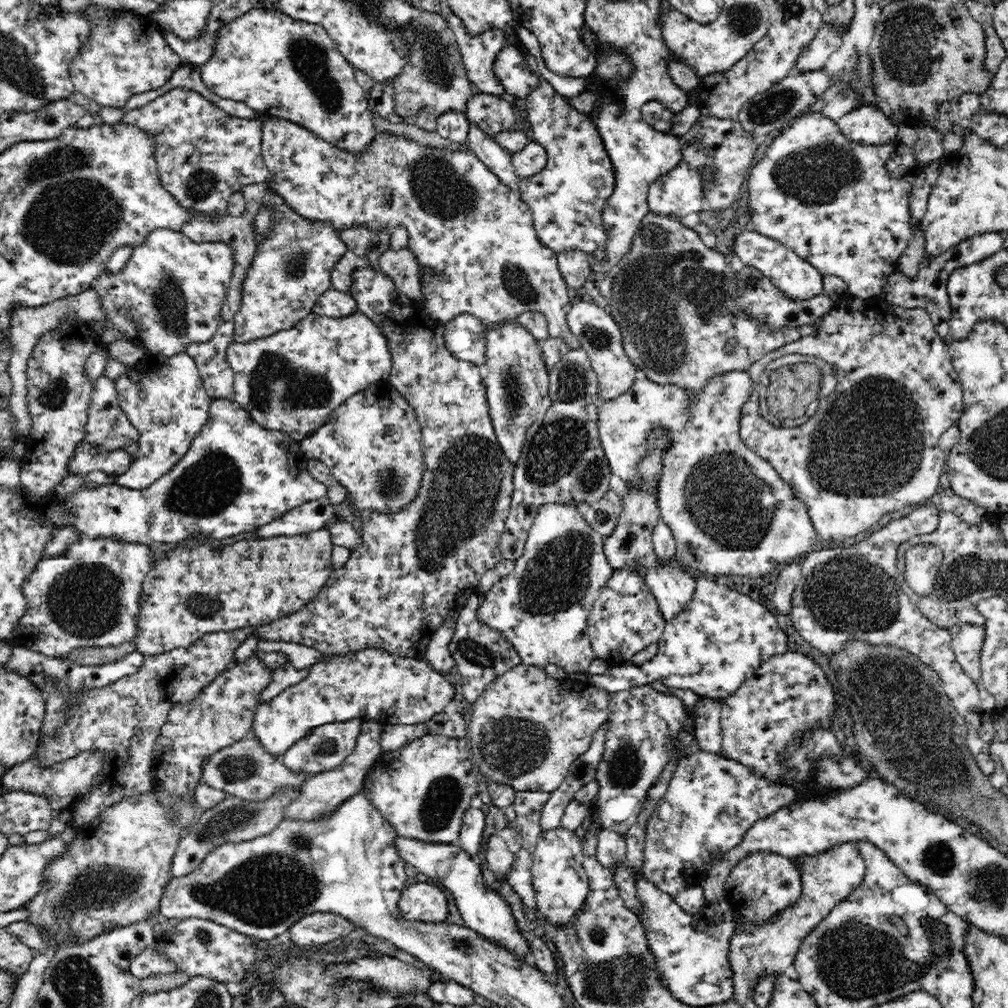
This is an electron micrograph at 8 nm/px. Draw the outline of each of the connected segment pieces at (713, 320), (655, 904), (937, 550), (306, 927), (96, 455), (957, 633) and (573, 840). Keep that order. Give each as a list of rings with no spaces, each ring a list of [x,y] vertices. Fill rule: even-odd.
[[[650,210],[632,238],[631,249],[615,265],[606,268],[597,284],[600,294],[606,299],[606,310],[613,316],[622,334],[624,352],[635,368],[656,384],[685,388],[690,397],[698,396],[714,376],[733,371],[744,373],[766,352],[803,336],[817,335],[821,323],[819,319],[802,327],[770,331],[769,324],[746,315],[746,311],[736,307],[737,275],[730,267],[729,256],[708,247],[700,235],[682,225],[679,218],[655,214]],[[731,339],[737,340],[737,345],[730,355],[725,349]]]
[[[630,869],[637,889],[638,901],[644,912],[641,924],[645,929],[647,946],[657,961],[662,984],[683,1004],[705,1007],[722,1004],[733,996],[733,972],[729,963],[730,936],[734,935],[733,909],[723,900],[716,906],[705,906],[691,915],[643,876],[642,870]]]
[[[933,543],[914,545],[905,556],[904,576],[910,588],[918,594],[930,594],[942,564],[942,549]]]
[[[316,912],[288,928],[290,941],[297,947],[326,944],[350,934],[357,928],[344,917],[332,912]]]
[[[84,442],[78,444],[74,455],[70,458],[68,468],[74,474],[88,474],[94,471],[118,477],[125,473],[135,461],[135,456],[128,453],[125,448],[114,448],[107,452],[97,450],[93,444]]]
[[[961,624],[948,630],[952,636],[952,648],[958,664],[975,682],[981,675],[980,652],[985,642],[984,626]]]
[[[564,826],[541,830],[538,845],[534,850],[531,869],[532,885],[535,891],[536,909],[552,925],[570,925],[578,916],[589,890],[589,879],[583,868],[583,849],[580,836],[575,830]]]

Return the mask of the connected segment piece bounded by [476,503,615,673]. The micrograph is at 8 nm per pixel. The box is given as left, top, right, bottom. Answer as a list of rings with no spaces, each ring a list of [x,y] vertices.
[[[558,503],[542,506],[533,520],[532,528],[529,530],[528,538],[523,548],[523,554],[515,560],[514,570],[510,572],[508,576],[494,584],[490,590],[478,593],[478,599],[480,599],[478,608],[476,608],[476,619],[478,619],[478,623],[502,632],[502,635],[506,636],[507,640],[513,645],[513,648],[516,649],[518,655],[520,655],[522,664],[536,665],[536,667],[545,667],[547,664],[555,664],[563,668],[566,673],[587,672],[590,662],[593,662],[596,657],[594,656],[594,651],[592,650],[589,636],[587,635],[589,616],[599,592],[606,586],[606,583],[610,580],[612,573],[615,571],[615,569],[608,564],[608,559],[606,559],[602,546],[604,546],[604,538],[590,527],[576,507]]]

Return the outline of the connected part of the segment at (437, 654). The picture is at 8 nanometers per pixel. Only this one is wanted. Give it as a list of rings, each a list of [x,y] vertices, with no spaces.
[[[456,615],[446,616],[444,622],[436,628],[436,632],[430,638],[429,646],[424,650],[419,658],[430,663],[434,671],[442,672],[446,674],[450,671],[452,666],[455,666],[454,659],[448,651],[449,643],[454,634],[454,626],[456,622]]]

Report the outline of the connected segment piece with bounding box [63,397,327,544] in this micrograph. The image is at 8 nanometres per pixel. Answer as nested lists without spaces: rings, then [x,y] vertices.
[[[231,397],[214,399],[209,408],[209,416],[207,418],[206,425],[202,428],[202,431],[198,434],[198,437],[190,444],[188,452],[172,468],[166,472],[164,476],[155,480],[148,488],[143,489],[130,489],[124,487],[124,485],[117,485],[116,483],[95,486],[92,488],[82,487],[75,494],[70,494],[64,502],[64,510],[67,512],[73,512],[74,530],[76,535],[86,535],[90,538],[114,538],[123,540],[123,542],[130,543],[142,543],[152,544],[152,542],[182,542],[186,538],[194,538],[194,536],[210,536],[210,538],[216,538],[216,540],[222,540],[222,538],[230,538],[230,536],[236,536],[236,534],[242,534],[242,532],[256,532],[260,526],[274,522],[277,518],[280,518],[286,512],[291,509],[302,506],[308,502],[314,500],[320,500],[320,498],[327,495],[327,488],[324,483],[316,480],[307,470],[308,458],[302,450],[301,444],[298,441],[294,441],[289,435],[282,433],[281,431],[270,431],[263,428],[254,422],[254,419],[250,417],[250,413],[241,406],[232,402]]]

